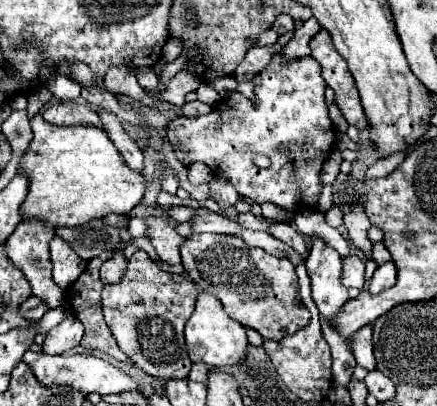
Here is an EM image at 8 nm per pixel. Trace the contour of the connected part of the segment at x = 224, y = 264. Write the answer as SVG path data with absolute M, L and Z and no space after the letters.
M193 234L181 246L181 258L183 258L185 272L189 274L189 278L201 290L217 296L221 300L225 312L233 320L237 320L245 328L257 330L267 340L279 342L281 338L291 336L297 330L301 330L311 320L311 314L303 306L301 296L299 296L299 284L297 284L295 266L285 258L275 258L275 256L267 254L261 248L245 246L245 242L241 242L241 238L231 236L231 234Z

